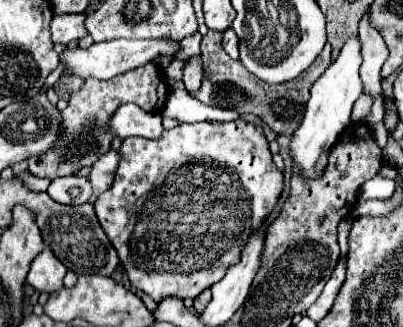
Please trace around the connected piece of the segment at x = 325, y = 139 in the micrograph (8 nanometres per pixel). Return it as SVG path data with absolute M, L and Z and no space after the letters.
M350 37L346 45L342 47L338 59L320 75L320 79L312 87L312 95L306 103L304 119L300 127L294 131L290 141L290 155L292 163L298 167L298 175L304 181L322 177L322 171L328 165L328 153L336 145L342 131L350 125L350 113L354 101L362 95L362 81L358 75L358 69L362 65L360 55L360 41Z

